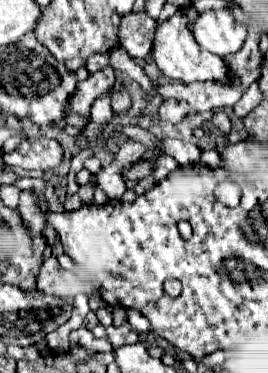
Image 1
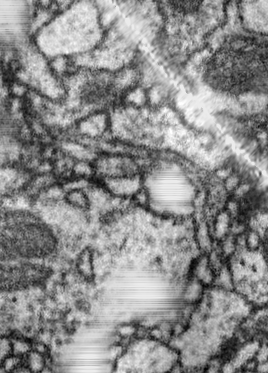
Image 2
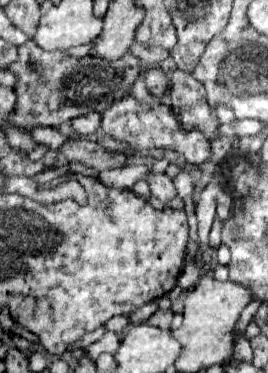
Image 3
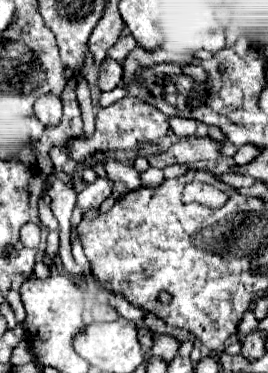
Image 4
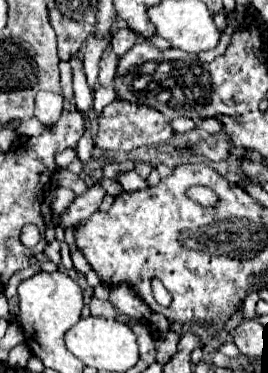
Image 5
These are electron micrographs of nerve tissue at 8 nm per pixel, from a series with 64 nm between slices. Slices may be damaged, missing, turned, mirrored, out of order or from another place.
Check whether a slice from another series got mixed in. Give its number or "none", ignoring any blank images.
none

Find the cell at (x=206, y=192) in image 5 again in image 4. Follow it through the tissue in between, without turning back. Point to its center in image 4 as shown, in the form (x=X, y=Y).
(x=206, y=194)

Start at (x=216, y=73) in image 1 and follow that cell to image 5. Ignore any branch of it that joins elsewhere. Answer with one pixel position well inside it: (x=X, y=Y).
(x=132, y=7)

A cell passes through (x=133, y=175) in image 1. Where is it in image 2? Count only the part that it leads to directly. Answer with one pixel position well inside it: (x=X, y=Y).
(x=108, y=166)

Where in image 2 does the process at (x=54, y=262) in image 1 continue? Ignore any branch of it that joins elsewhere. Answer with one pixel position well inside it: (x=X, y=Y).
(x=224, y=279)

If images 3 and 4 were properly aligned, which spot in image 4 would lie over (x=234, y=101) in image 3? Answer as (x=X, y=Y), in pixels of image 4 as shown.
(x=33, y=101)

